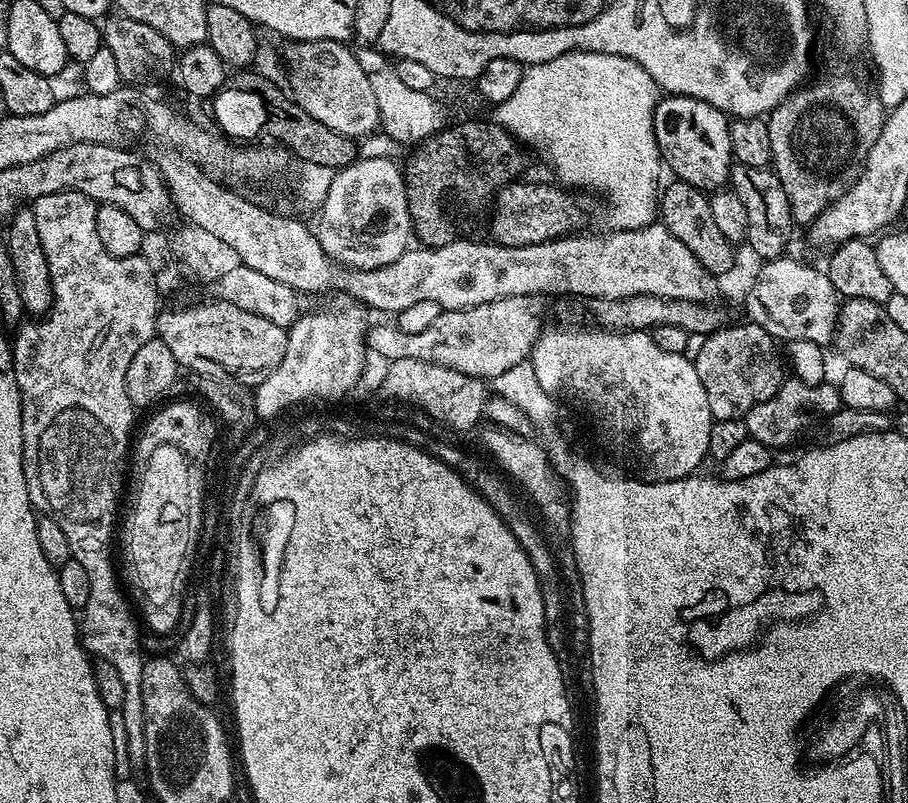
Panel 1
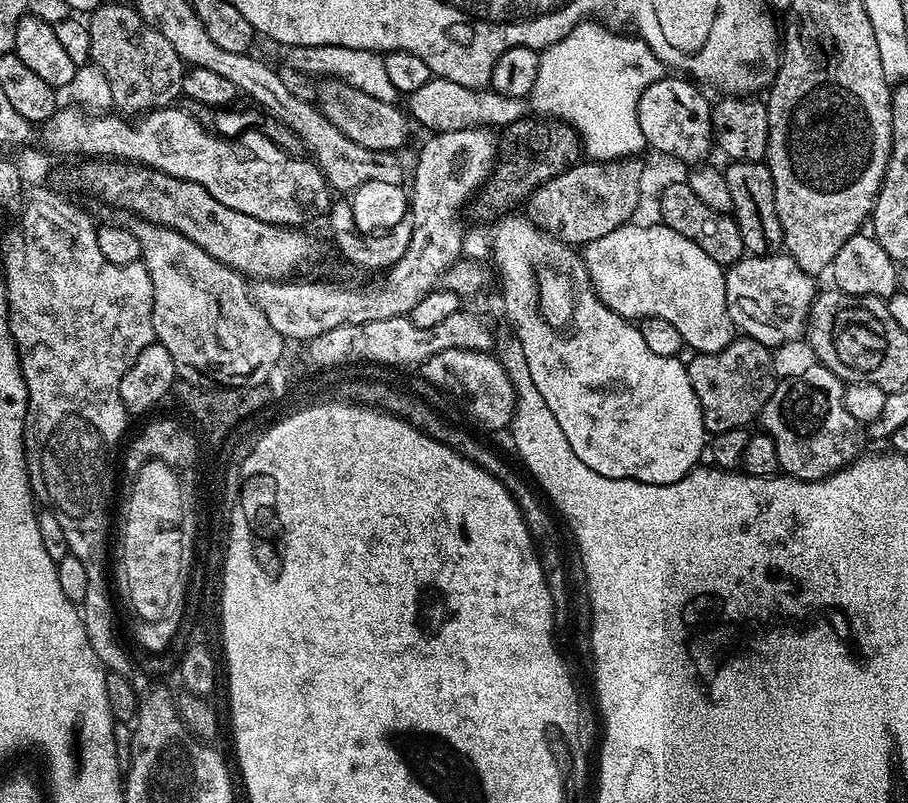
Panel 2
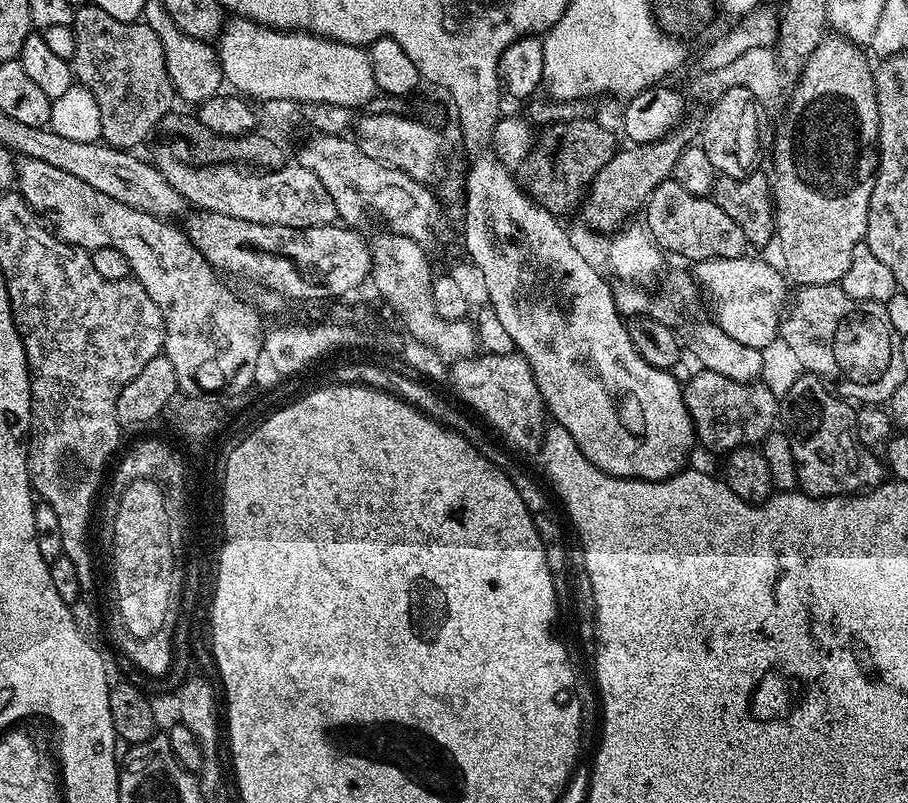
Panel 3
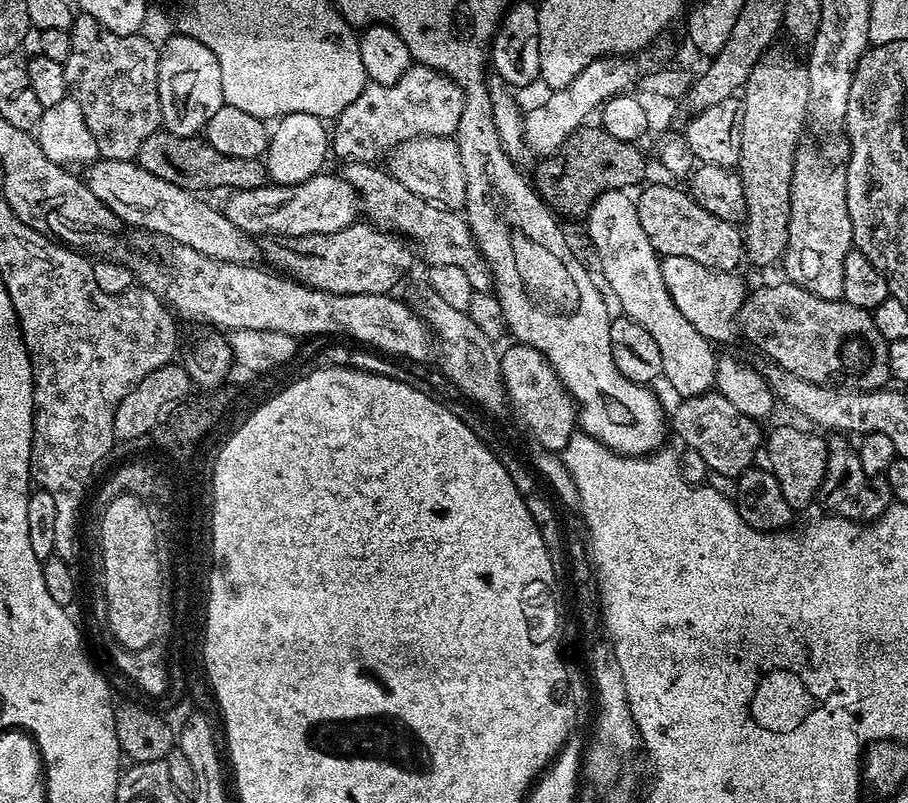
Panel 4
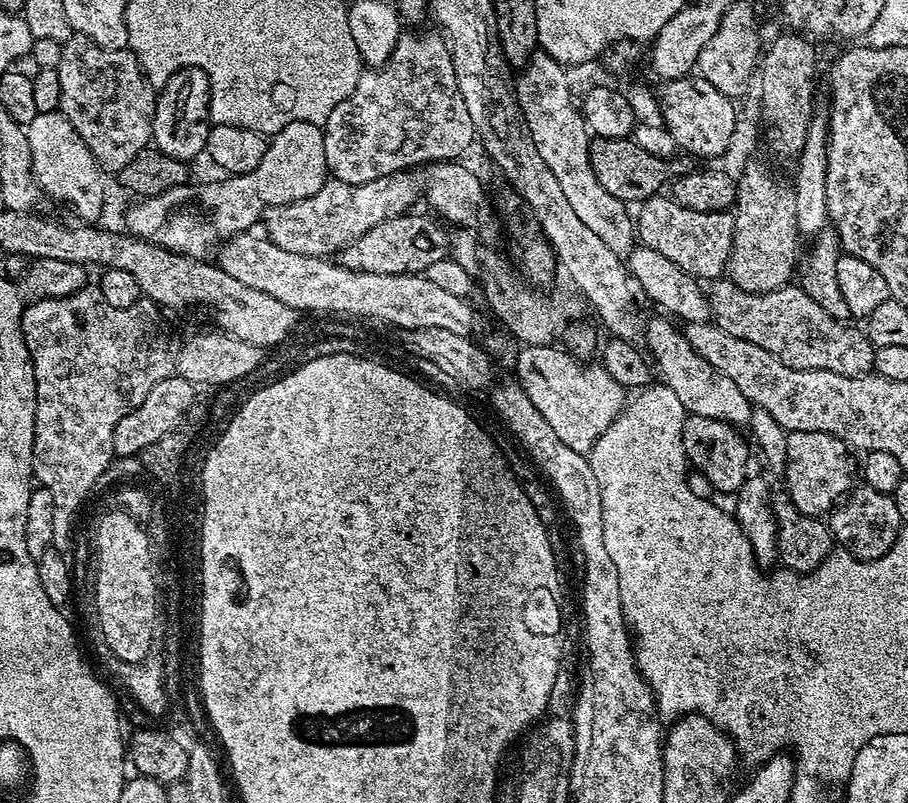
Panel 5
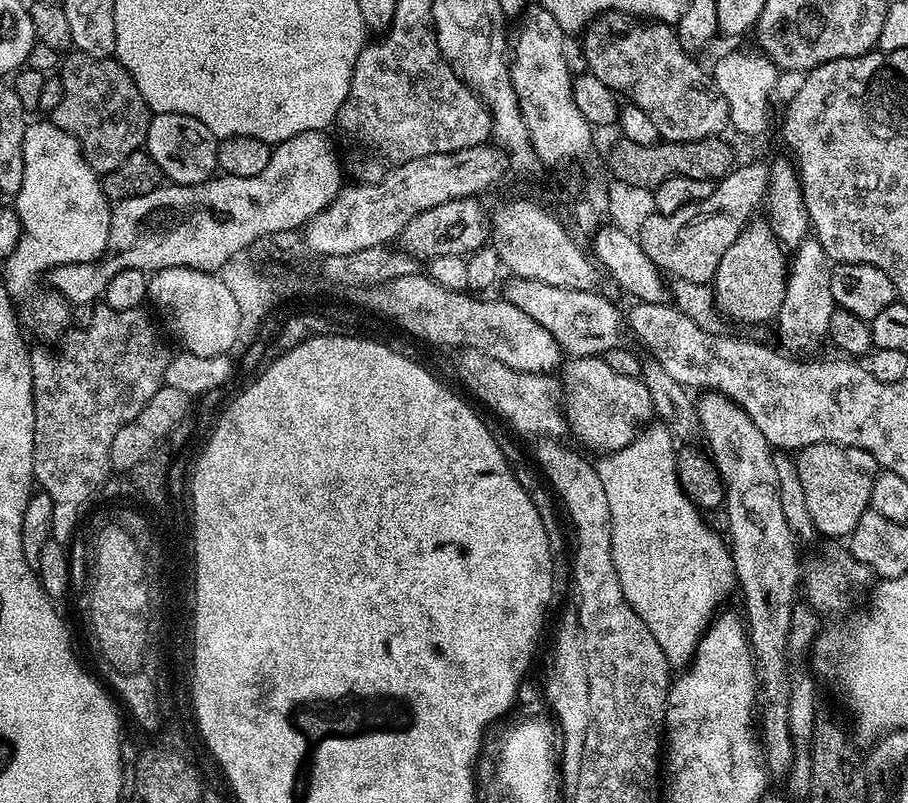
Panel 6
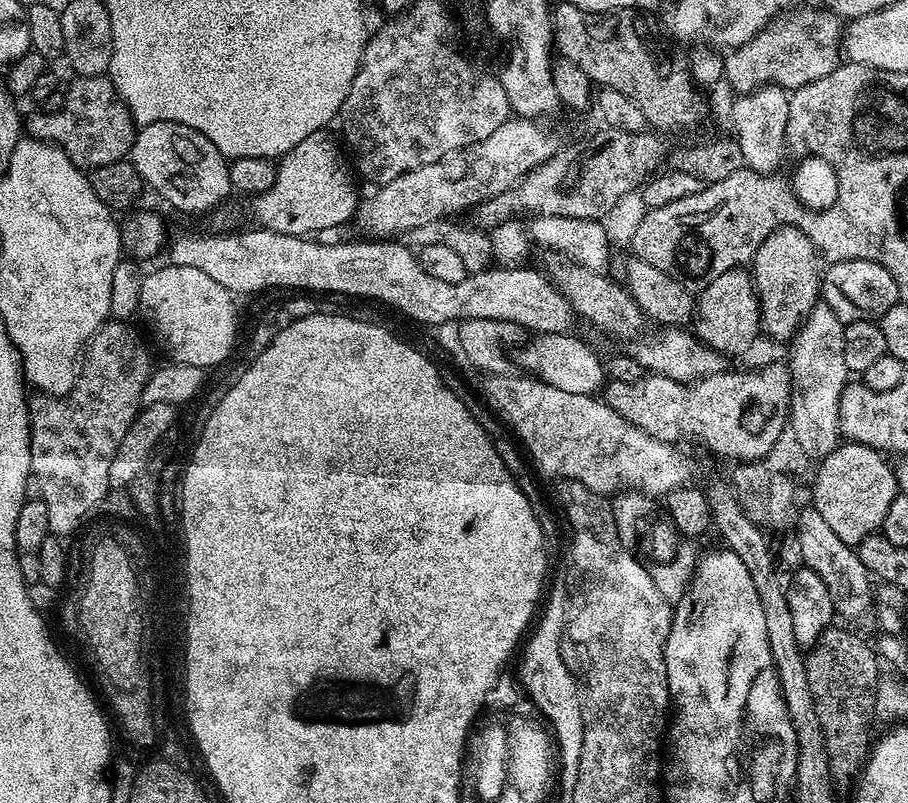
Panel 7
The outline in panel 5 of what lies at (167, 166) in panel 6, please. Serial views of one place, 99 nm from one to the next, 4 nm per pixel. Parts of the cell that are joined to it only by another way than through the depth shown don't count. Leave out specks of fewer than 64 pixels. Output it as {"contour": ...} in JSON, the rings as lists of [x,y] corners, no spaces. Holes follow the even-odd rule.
{"contour":[[[179,68],[171,78],[159,89],[156,97],[156,113],[152,123],[152,144],[162,154],[175,160],[192,162],[196,155],[203,153],[208,147],[209,114],[208,107],[212,102],[212,83],[201,68]]]}

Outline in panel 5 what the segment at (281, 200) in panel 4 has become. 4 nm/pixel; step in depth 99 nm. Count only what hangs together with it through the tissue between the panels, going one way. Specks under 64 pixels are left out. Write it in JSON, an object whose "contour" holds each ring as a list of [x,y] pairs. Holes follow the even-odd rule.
{"contour":[[[405,170],[365,184],[351,184],[330,178],[322,190],[318,190],[318,194],[287,204],[285,208],[271,209],[266,216],[266,235],[282,246],[282,250],[290,250],[294,254],[325,258],[339,254],[346,246],[362,238],[368,230],[374,230],[378,222],[405,215],[411,209],[408,207],[416,199],[421,199],[421,181],[415,180],[412,175],[411,171]]]}

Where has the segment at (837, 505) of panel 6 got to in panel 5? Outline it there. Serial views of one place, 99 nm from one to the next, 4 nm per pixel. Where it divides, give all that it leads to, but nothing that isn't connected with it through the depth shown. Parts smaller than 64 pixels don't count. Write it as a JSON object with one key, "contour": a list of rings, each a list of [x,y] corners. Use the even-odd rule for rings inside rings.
{"contour":[[[790,432],[786,438],[786,466],[782,476],[788,486],[786,495],[802,514],[824,518],[829,515],[851,493],[858,480],[858,460],[855,460],[853,449],[837,436],[821,432]]]}

